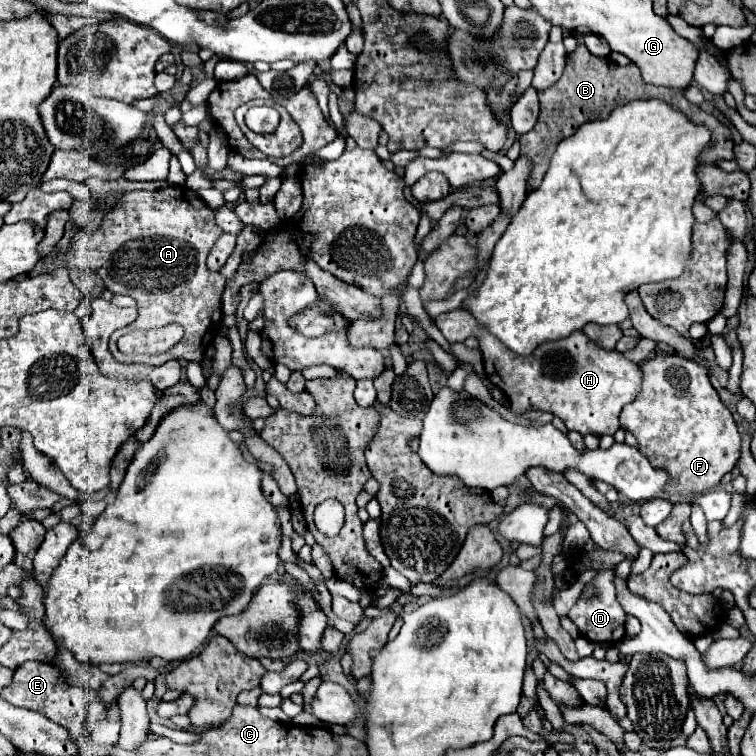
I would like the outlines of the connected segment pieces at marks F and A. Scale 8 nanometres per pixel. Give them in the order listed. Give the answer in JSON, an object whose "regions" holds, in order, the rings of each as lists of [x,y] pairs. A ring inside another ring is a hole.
{"regions":[[[[672,354],[672,356],[654,356],[644,360],[642,368],[642,392],[634,402],[626,404],[620,414],[620,426],[632,432],[640,444],[640,452],[654,464],[662,468],[672,480],[678,480],[674,494],[682,492],[706,492],[716,488],[724,474],[732,472],[740,458],[740,432],[732,418],[732,412],[722,404],[718,392],[708,380],[708,372],[698,362]]],[[[166,186],[154,192],[126,192],[104,216],[100,228],[88,236],[88,270],[96,272],[104,288],[112,294],[126,294],[136,300],[138,306],[138,320],[134,324],[128,324],[130,330],[148,330],[148,328],[160,328],[170,322],[178,322],[184,326],[182,340],[166,354],[122,354],[116,348],[116,340],[126,334],[124,328],[116,330],[110,336],[110,352],[120,362],[146,362],[160,366],[168,358],[186,360],[186,362],[198,362],[202,366],[202,374],[208,378],[214,374],[214,368],[204,368],[204,350],[214,342],[214,338],[222,330],[222,292],[226,286],[226,278],[222,274],[210,274],[206,266],[206,258],[210,254],[212,244],[218,240],[222,230],[214,222],[214,212],[206,208],[206,202],[198,198],[198,194],[186,186]],[[186,206],[194,206],[190,212],[186,212]]]]}

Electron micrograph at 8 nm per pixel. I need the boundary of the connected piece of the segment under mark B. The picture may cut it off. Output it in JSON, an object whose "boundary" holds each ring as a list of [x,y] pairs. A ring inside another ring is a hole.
{"boundary":[[[578,46],[578,50],[570,56],[562,78],[554,86],[550,86],[548,90],[538,92],[538,98],[540,98],[540,118],[538,118],[536,126],[528,134],[520,136],[522,154],[526,154],[534,164],[534,170],[530,174],[530,180],[528,180],[528,190],[536,190],[540,186],[540,182],[542,182],[542,178],[546,174],[546,168],[550,164],[550,156],[554,154],[554,148],[564,138],[574,134],[584,122],[590,122],[590,112],[598,114],[600,118],[606,118],[612,112],[612,108],[622,106],[622,104],[626,104],[630,100],[636,100],[636,98],[638,100],[658,98],[658,100],[670,104],[676,110],[682,110],[682,114],[686,114],[690,122],[704,124],[706,128],[710,128],[712,140],[710,140],[710,146],[702,152],[702,156],[698,156],[700,162],[714,164],[718,158],[726,158],[726,160],[734,158],[730,130],[724,124],[720,124],[714,116],[706,114],[696,104],[688,102],[682,92],[676,92],[676,90],[670,90],[670,88],[664,88],[664,86],[644,84],[642,76],[640,76],[640,70],[634,64],[622,68],[616,62],[612,62],[610,58],[592,56],[586,46]]]}

